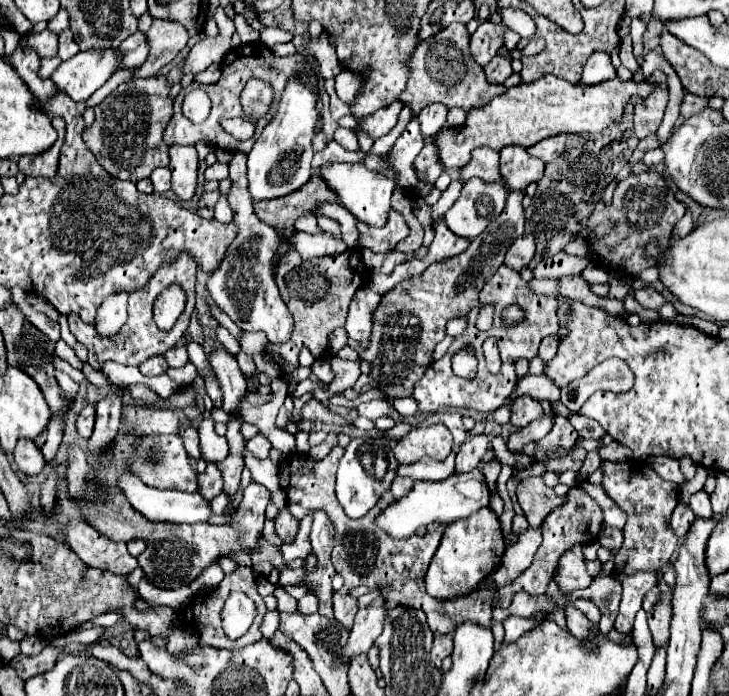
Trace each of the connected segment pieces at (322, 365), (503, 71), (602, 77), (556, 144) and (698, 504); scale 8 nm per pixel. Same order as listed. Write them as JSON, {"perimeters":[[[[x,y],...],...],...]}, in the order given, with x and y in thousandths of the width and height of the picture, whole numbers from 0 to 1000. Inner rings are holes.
{"perimeters":[[[[432,517],[427,526],[427,534],[447,553],[453,553],[458,547],[458,536],[453,530],[453,522],[450,519]]],[[[680,79],[667,96],[664,105],[672,119],[691,119],[702,108],[700,96],[700,79]]],[[[812,76],[807,82],[807,88],[801,91],[801,102],[798,102],[798,114],[796,119],[801,122],[820,122],[826,116],[834,116],[845,108],[845,99],[837,88],[834,76]]],[[[768,191],[768,194],[760,194],[760,197],[749,197],[749,200],[738,203],[735,208],[724,211],[724,220],[730,226],[743,228],[746,234],[754,234],[774,220],[774,205],[776,205],[776,194]]],[[[957,705],[947,714],[947,731],[952,734],[952,740],[957,746],[963,743],[977,743],[977,731],[974,731],[974,714],[966,705]]]]}

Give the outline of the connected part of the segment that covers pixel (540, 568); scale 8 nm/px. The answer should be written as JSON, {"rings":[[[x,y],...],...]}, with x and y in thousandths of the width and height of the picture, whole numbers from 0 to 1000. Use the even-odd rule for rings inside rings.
{"rings":[[[785,700],[785,703],[779,705],[779,723],[774,723],[771,728],[763,728],[763,731],[746,746],[746,754],[743,754],[746,777],[743,777],[743,783],[738,786],[730,812],[727,812],[702,841],[694,841],[691,846],[686,846],[683,872],[697,872],[700,864],[702,864],[702,858],[705,858],[705,852],[711,852],[711,849],[722,849],[722,852],[727,852],[727,855],[743,855],[743,852],[749,849],[752,835],[757,832],[757,820],[763,818],[768,797],[771,797],[779,786],[785,786],[785,783],[804,780],[804,777],[818,777],[826,754],[829,754],[829,743],[826,743],[823,726],[818,726],[804,708],[796,708],[796,703]]]}

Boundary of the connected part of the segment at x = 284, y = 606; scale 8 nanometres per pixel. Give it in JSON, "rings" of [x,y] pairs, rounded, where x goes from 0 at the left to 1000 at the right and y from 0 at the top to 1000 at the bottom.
{"rings":[[[387,843],[376,846],[376,858],[381,864],[381,878],[392,878],[392,881],[406,881],[406,861],[401,855],[395,855]]]}

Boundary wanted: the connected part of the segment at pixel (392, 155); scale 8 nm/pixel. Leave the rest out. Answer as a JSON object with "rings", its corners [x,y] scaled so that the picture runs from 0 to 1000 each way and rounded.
{"rings":[[[565,171],[557,180],[554,191],[543,200],[538,214],[529,220],[532,231],[535,231],[535,240],[543,249],[543,266],[546,269],[562,272],[562,269],[568,269],[573,263],[568,240],[565,240],[565,231],[576,220],[579,208],[582,208],[582,200],[576,197],[573,171]]]}

